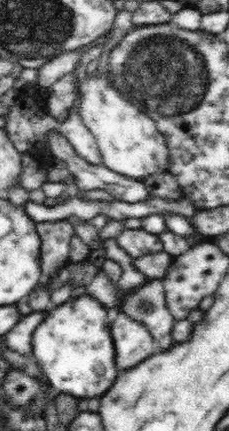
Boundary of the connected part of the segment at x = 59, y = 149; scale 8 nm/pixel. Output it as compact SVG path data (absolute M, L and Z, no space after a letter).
M48 131L46 138L48 138L52 155L57 160L66 162L70 173L75 175L75 183L81 191L102 189L112 195L114 200L126 203L140 203L140 201L146 201L151 195L144 182L120 175L107 167L97 166L82 159L67 142L67 139L59 133Z

